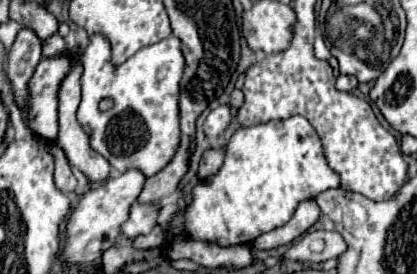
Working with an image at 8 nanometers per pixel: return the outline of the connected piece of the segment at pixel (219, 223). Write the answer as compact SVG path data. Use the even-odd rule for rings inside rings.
M300 115L282 121L270 121L264 125L242 127L226 145L226 157L220 171L208 181L196 181L190 191L190 201L184 211L186 235L198 241L212 241L222 247L248 245L256 237L290 221L300 201L314 199L326 189L340 187L340 177L332 171L322 155L322 143L314 127Z

